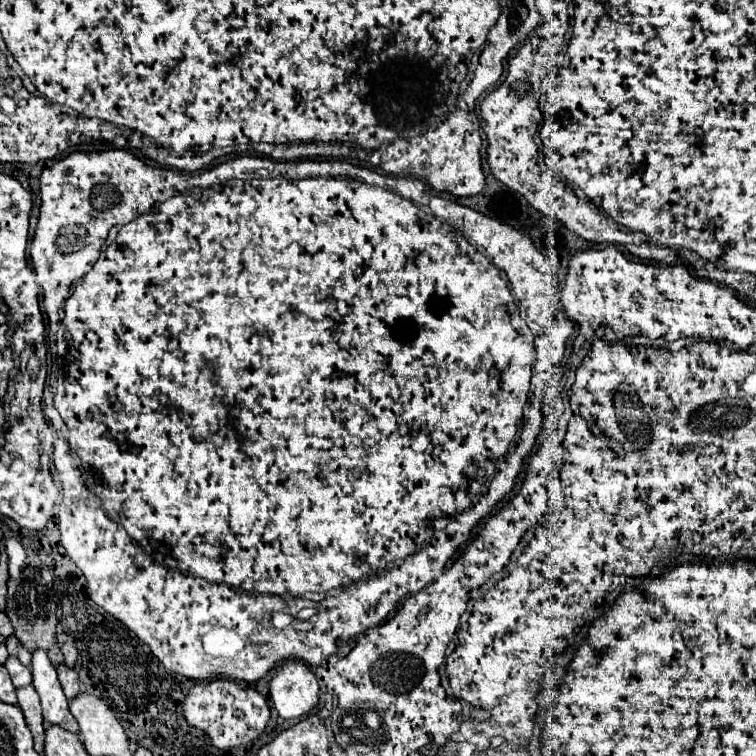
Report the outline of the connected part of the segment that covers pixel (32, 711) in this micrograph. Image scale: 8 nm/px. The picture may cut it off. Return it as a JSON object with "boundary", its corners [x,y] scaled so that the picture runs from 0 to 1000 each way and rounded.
{"boundary":[[[38,905],[38,907],[30,907],[30,910],[22,910],[22,923],[25,923],[25,937],[33,944],[36,960],[44,968],[46,992],[52,997],[57,997],[57,976],[60,976],[60,971],[57,971],[57,947],[54,947],[54,931],[52,931],[46,907]]]}

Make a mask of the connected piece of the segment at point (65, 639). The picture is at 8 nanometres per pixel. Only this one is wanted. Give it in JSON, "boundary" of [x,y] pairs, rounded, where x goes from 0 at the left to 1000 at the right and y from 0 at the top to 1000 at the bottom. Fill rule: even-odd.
{"boundary":[[[81,836],[81,839],[75,839],[75,852],[78,852],[78,857],[81,857],[83,868],[86,868],[86,878],[97,881],[99,873],[102,873],[102,857],[99,857],[97,841],[89,839],[89,836]]]}

